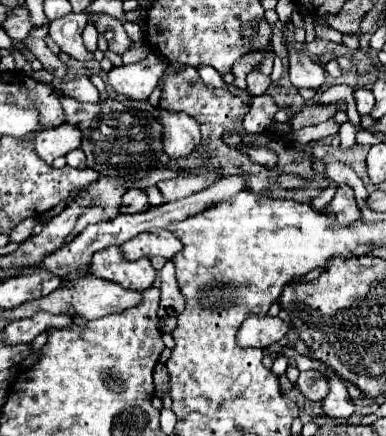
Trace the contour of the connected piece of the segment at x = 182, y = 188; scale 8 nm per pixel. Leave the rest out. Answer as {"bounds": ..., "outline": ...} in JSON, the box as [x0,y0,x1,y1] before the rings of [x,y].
{"bounds":[156,171,218,203],"outline":[[[208,171],[202,175],[188,173],[188,175],[178,175],[174,179],[168,179],[168,181],[158,181],[156,187],[162,191],[164,203],[168,203],[168,201],[190,197],[192,193],[198,193],[198,191],[206,189],[208,185],[212,185],[216,179],[218,179],[216,171]]]}

